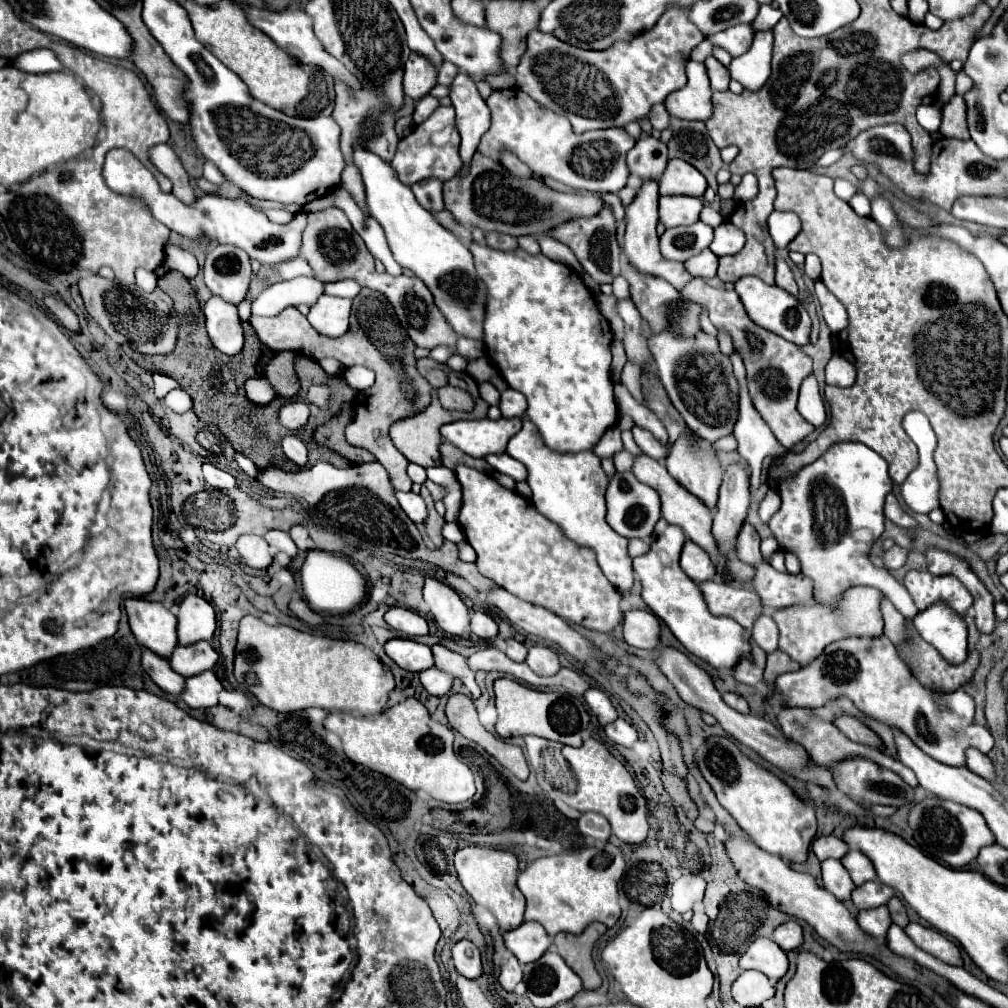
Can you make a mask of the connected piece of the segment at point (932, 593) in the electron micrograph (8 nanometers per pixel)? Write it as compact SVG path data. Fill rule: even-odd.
M909 571L905 575L905 587L919 611L929 607L929 603L935 603L937 599L945 599L959 615L963 615L973 603L973 595L953 575L931 575L929 571Z

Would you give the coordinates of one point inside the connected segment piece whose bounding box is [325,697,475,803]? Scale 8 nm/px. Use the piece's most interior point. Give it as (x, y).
(404, 743)

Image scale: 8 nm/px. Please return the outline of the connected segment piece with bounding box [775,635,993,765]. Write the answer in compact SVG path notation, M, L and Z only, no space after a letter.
M885 635L873 637L873 639L871 637L849 637L849 639L833 641L831 645L825 647L825 653L819 655L819 659L815 659L809 667L801 667L799 671L793 671L793 673L781 673L775 679L775 697L785 707L809 707L809 709L821 707L827 703L827 699L835 699L841 695L849 697L869 717L883 721L889 727L901 727L901 731L905 731L917 743L917 747L921 747L927 755L931 755L939 763L965 765L965 761L967 761L965 751L969 747L975 747L981 753L989 753L993 749L991 733L973 721L973 717L975 717L973 699L963 689L943 695L943 693L933 693L927 687L923 687L913 677L913 673L909 671L905 661L899 659L897 649Z

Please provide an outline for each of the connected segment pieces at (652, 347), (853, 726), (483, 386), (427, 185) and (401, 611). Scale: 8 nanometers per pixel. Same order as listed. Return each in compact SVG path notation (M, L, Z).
M663 331L649 337L649 351L671 403L683 415L691 431L697 431L697 435L711 443L731 435L739 411L739 385L733 377L731 361L719 351L717 339L707 333L695 335L693 339L677 339L677 335Z
M845 713L837 715L833 723L839 727L839 731L843 731L855 743L863 743L869 747L877 747L877 743L881 743L881 739L873 731L869 731L869 727L865 727L859 719L851 715L845 715Z
M479 383L479 393L489 405L497 405L499 403L499 391L491 383Z
M425 179L425 181L415 183L411 189L413 189L417 201L427 211L443 211L441 187L443 187L443 181L439 181L439 179Z
M391 607L387 613L385 613L385 621L387 625L391 625L393 629L397 631L403 631L407 633L409 637L415 637L415 635L427 635L427 621L411 611L411 609L405 609L405 607Z

